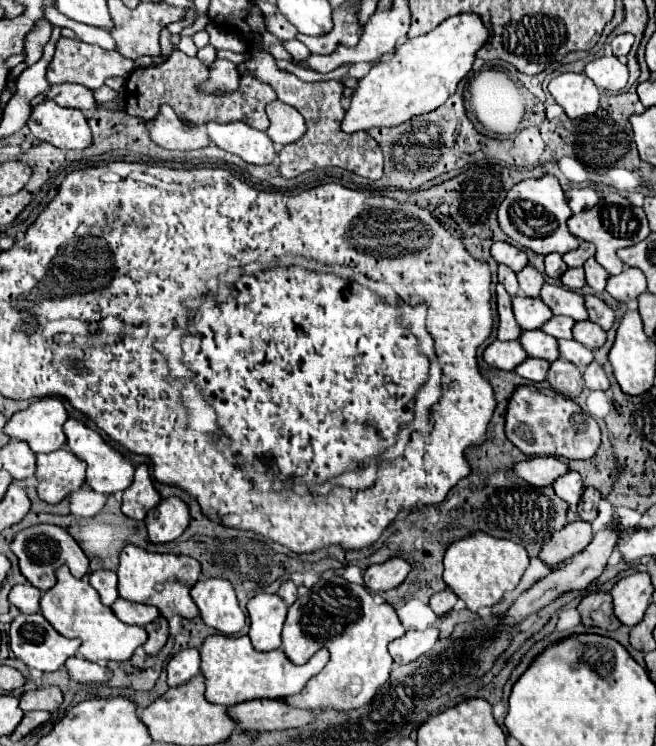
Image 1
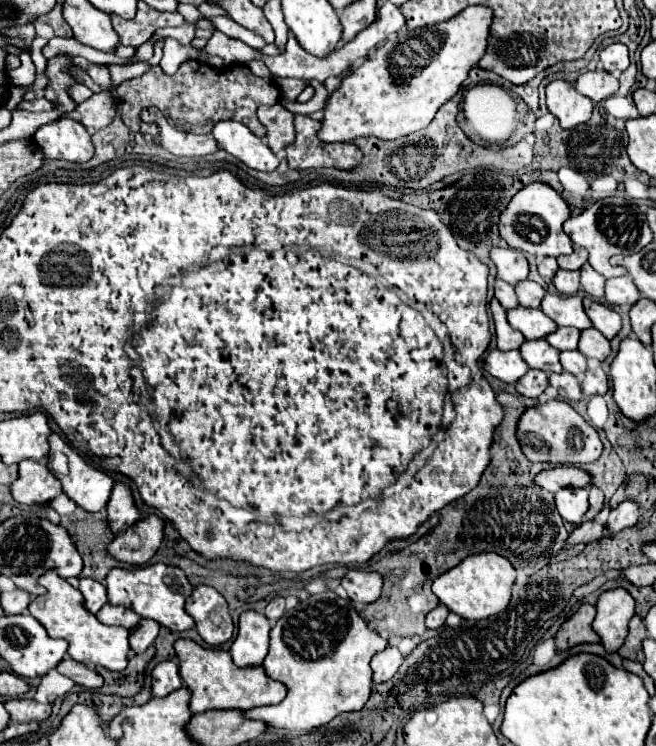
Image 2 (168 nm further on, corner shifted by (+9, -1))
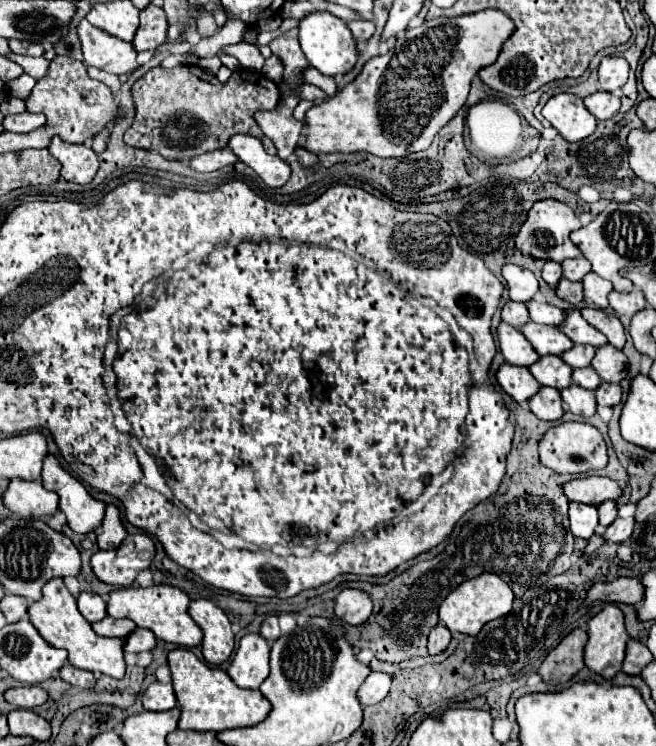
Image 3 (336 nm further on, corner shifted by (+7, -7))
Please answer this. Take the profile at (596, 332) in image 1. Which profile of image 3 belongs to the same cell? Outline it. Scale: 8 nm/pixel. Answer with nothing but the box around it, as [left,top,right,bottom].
[591,343,627,383]

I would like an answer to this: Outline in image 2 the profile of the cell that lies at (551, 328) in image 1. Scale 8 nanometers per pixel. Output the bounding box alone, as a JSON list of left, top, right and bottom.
[547,327,581,351]

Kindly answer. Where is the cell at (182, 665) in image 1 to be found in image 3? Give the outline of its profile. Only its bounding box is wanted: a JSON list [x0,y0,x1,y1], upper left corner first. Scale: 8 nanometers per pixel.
[143,683,177,711]

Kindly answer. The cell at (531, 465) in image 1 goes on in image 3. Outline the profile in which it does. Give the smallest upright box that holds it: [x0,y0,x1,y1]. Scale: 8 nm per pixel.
[563,477,621,505]

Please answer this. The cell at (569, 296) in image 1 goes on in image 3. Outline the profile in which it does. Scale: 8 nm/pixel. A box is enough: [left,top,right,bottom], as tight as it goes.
[559,309,607,347]

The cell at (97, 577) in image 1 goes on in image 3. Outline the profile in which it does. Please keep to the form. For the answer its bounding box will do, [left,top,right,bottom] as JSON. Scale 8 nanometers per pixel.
[77,593,107,623]

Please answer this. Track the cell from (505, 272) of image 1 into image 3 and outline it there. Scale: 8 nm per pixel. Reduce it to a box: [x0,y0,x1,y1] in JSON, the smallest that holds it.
[501,301,529,327]

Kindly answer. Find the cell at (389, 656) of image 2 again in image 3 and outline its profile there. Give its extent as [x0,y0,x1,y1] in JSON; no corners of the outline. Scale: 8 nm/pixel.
[359,671,393,705]

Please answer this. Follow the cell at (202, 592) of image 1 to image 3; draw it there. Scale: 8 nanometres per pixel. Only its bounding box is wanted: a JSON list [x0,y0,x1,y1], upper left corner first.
[189,599,235,663]

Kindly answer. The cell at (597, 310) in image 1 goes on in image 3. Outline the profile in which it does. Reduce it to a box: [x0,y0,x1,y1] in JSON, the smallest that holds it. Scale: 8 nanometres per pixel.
[581,307,625,349]

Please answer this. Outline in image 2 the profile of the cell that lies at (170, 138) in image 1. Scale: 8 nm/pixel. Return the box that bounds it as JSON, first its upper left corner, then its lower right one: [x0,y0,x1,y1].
[157,121,219,157]

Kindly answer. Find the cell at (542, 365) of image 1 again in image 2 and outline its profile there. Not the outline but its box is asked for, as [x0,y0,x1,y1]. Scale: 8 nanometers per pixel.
[515,369,549,399]

